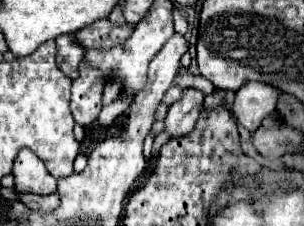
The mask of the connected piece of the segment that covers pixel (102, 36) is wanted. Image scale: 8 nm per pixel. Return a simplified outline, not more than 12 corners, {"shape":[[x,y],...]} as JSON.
{"shape":[[107,18],[73,34],[85,50],[107,50],[129,38],[133,26]]}

